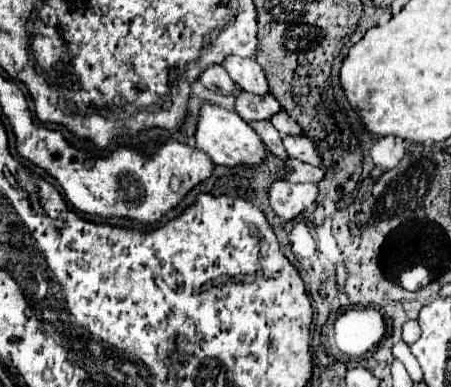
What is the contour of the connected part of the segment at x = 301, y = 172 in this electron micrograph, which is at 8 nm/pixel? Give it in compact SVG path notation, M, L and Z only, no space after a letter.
M286 159L286 179L292 183L306 183L314 181L318 183L324 177L322 167L314 167L310 163L302 163L298 159Z

